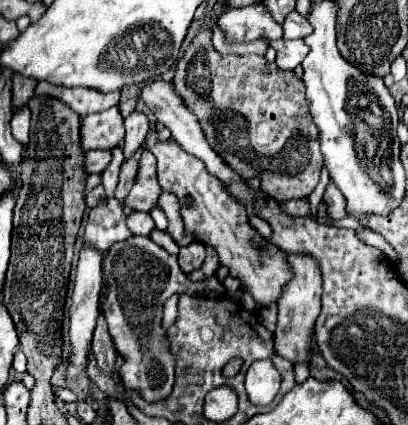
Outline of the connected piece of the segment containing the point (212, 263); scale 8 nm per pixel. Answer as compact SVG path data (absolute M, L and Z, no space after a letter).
M207 247L207 257L205 257L203 267L201 267L201 269L197 269L197 271L193 271L193 273L189 273L187 277L189 277L191 281L203 281L203 279L211 277L211 275L217 271L217 267L219 267L217 251L215 251L213 247Z

